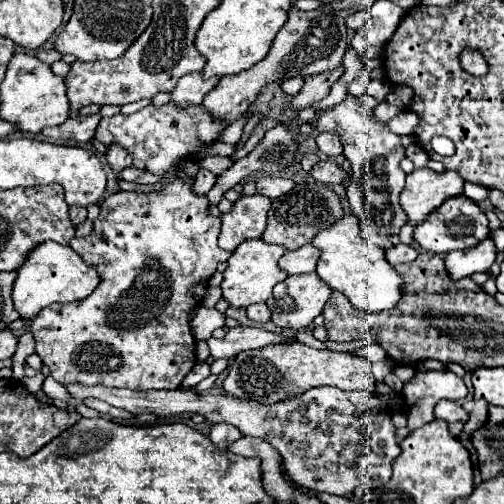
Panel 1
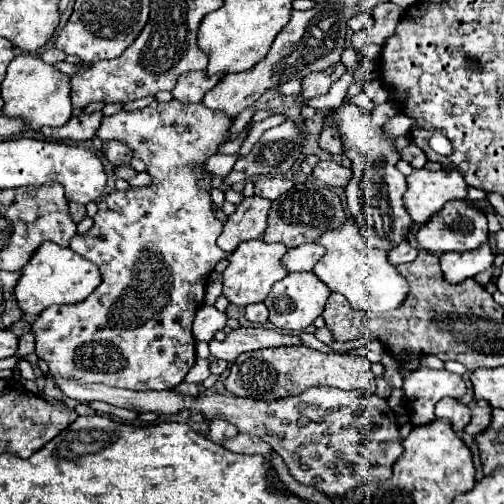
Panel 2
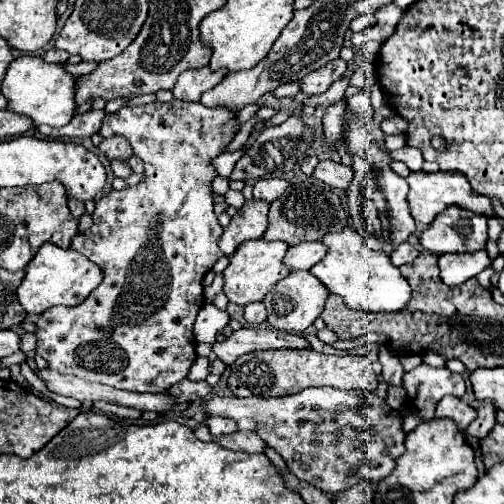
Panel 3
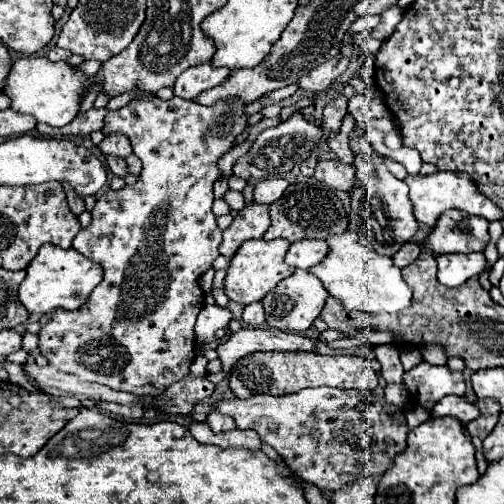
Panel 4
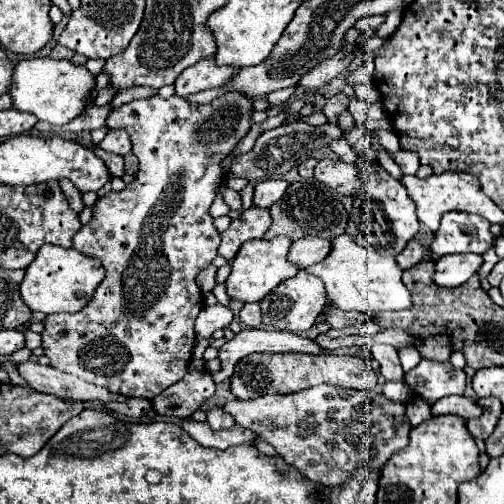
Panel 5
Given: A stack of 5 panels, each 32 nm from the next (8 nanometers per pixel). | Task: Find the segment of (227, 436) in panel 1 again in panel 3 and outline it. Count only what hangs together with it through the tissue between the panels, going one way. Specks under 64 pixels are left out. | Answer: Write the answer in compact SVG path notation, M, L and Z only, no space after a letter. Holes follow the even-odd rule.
M208 416L208 428L212 432L212 436L222 436L222 434L230 434L236 430L236 424L232 424L230 418L224 418L224 416Z

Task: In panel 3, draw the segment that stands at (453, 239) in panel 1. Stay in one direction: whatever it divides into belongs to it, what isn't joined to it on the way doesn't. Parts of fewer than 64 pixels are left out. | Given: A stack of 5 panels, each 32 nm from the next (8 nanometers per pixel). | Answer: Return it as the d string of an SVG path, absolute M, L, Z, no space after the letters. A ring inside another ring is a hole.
M446 208L432 222L432 228L420 234L420 244L434 256L446 252L476 252L486 246L486 240L486 218L464 212L462 208Z

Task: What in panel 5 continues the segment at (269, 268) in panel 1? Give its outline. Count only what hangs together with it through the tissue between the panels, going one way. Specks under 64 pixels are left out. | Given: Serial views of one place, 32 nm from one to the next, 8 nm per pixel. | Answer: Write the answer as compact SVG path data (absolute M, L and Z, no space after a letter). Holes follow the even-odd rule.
M276 236L272 240L248 240L242 244L238 256L232 262L232 272L226 280L228 296L240 302L260 302L272 288L280 282L298 274L298 266L288 262L288 250L292 240L286 236Z

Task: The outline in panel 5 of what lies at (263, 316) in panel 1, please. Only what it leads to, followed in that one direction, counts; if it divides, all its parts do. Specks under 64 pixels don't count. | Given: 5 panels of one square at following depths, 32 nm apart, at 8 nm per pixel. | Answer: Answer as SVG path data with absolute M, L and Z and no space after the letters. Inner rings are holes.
M252 302L252 304L244 304L244 308L240 310L240 320L250 326L256 328L262 324L262 312L260 312L260 304Z

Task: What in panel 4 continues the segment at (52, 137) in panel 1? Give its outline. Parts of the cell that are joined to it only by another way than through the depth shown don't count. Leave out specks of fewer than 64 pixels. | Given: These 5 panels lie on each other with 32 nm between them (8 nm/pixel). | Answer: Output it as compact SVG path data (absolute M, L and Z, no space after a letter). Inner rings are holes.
M90 108L86 112L80 112L70 124L62 128L52 128L48 124L36 124L36 130L44 136L82 136L90 134L94 130L100 130L104 126L104 116L108 114L108 108Z

